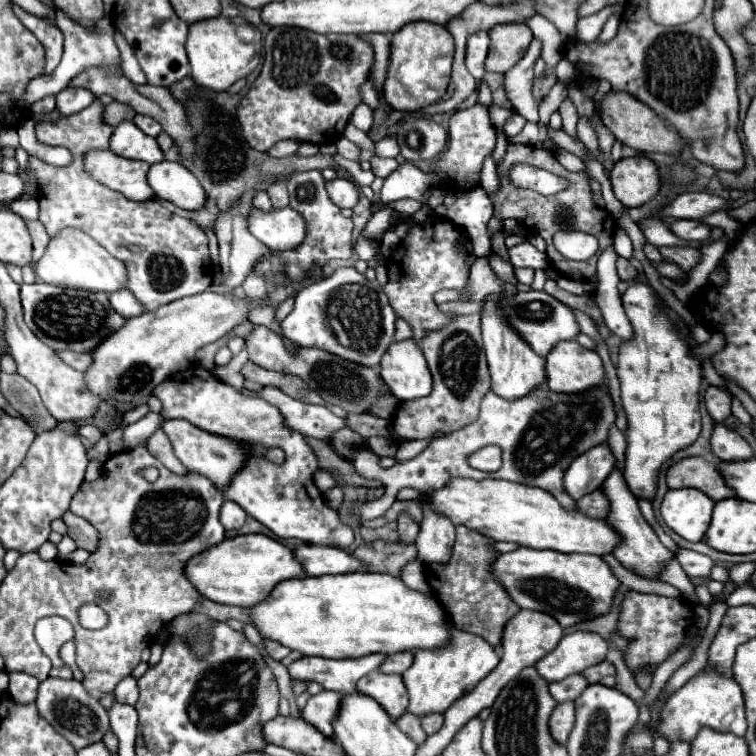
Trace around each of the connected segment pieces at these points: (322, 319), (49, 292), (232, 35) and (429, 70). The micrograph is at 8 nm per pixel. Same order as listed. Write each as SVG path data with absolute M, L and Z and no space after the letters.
M343 267L299 291L293 311L281 321L281 331L301 347L319 347L363 367L377 367L393 343L395 321L389 299L379 291L377 281L365 279L353 267Z
M49 283L21 285L21 301L25 309L25 323L31 331L55 351L71 349L77 353L93 351L103 343L105 335L115 333L123 323L121 317L109 303L109 295L103 291L81 291L71 287L57 287Z
M219 15L219 19L205 19L203 23L195 23L189 25L189 37L187 37L187 55L189 55L189 63L191 63L191 77L211 89L211 91L227 91L237 79L247 77L257 65L259 65L259 57L261 57L261 33L257 29L255 37L251 41L247 41L241 31L245 31L243 27L251 27L247 25L243 19L229 19Z
M407 23L391 39L391 55L387 79L383 85L385 101L397 111L415 111L439 101L451 79L453 39L451 33L437 23Z

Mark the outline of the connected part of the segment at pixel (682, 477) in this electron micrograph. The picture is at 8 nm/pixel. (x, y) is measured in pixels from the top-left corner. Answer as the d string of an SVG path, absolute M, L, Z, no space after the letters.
M687 457L673 465L667 471L667 483L671 489L681 487L695 487L703 491L713 501L721 501L727 497L735 497L735 489L731 489L723 475L719 473L717 465L707 461L705 457Z

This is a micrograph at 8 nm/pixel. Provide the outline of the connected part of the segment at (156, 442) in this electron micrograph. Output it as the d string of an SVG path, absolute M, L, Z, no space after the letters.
M157 429L149 439L147 439L147 449L173 473L183 475L187 469L183 467L183 463L179 463L179 459L173 455L173 447L171 441L167 439L167 435L163 433L163 429Z

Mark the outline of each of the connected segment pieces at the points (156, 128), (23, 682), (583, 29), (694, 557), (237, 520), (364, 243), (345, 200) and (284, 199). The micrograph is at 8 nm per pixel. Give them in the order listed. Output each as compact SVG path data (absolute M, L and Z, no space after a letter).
M135 115L133 123L135 123L143 133L147 133L147 135L151 135L151 137L157 137L159 131L161 131L161 125L159 125L155 119L147 117L147 115Z
M9 673L9 695L17 703L33 703L39 681L27 673Z
M605 7L603 11L599 11L599 13L593 15L593 17L583 17L583 19L579 19L579 23L577 23L577 37L583 39L583 41L587 41L587 43L589 43L589 41L595 41L599 37L601 29L603 29L607 17L609 17L611 13L615 13L615 11Z
M679 549L675 553L675 559L681 563L683 571L689 577L707 577L713 567L713 561L707 555L701 555L701 553L695 553L689 549Z
M225 501L223 507L221 507L221 523L223 527L229 531L229 529L239 529L243 523L245 523L245 517L247 513L233 501Z
M359 237L359 239L355 241L355 245L353 245L353 251L357 253L357 257L359 257L359 259L367 261L367 259L373 259L373 257L375 257L377 247L375 247L375 243L373 243L373 241L367 241L367 239Z
M335 177L331 181L327 181L327 193L329 193L329 199L339 205L341 209L343 207L349 207L353 209L359 201L359 191L355 187L355 183L347 181L347 179L341 179L341 177Z
M285 181L269 183L267 185L267 193L269 193L269 199L271 199L273 207L287 207L289 205L289 195L287 195Z

